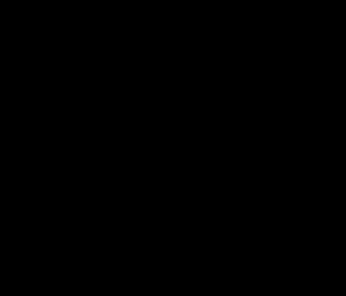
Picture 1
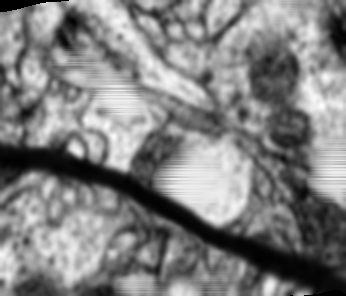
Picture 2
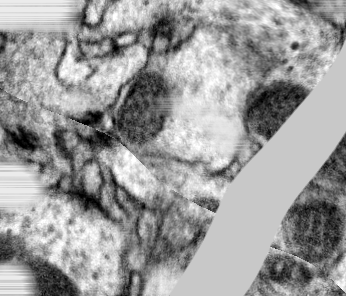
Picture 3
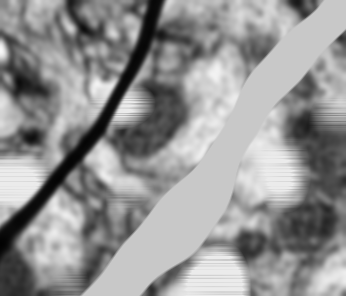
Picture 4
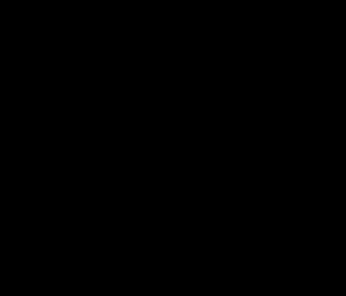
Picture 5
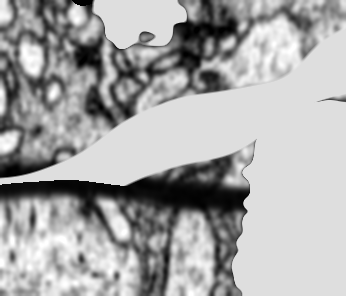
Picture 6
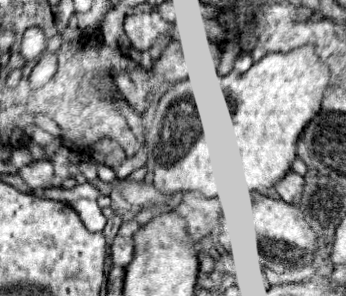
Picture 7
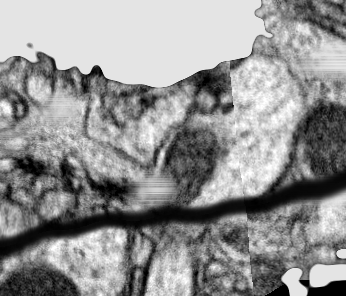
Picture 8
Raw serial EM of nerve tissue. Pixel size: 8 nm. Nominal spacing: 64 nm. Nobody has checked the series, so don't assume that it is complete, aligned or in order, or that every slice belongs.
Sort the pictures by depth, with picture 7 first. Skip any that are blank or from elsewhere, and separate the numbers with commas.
7, 6, 8, 3, 4, 2

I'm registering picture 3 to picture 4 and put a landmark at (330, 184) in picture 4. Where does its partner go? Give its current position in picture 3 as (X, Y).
(331, 179)

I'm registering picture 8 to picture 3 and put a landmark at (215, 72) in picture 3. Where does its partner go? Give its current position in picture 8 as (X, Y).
(263, 97)

